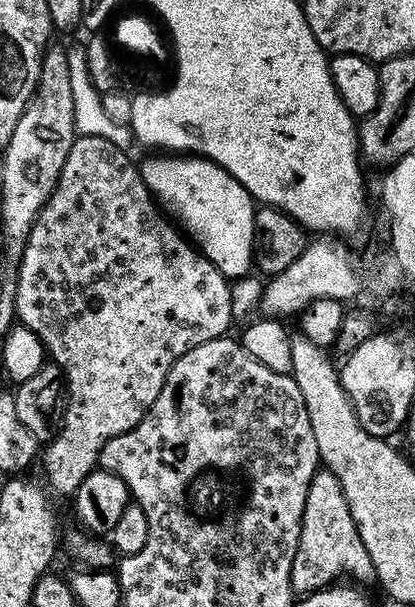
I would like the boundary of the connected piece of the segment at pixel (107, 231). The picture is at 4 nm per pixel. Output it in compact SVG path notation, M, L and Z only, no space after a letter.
M78 134L75 137L74 143L72 144L71 151L68 152L68 158L64 161L63 171L60 172L58 183L55 186L55 190L51 194L51 198L47 200L44 204L42 211L38 214L38 218L35 220L31 226L31 232L27 236L26 246L24 247L23 254L20 259L20 263L17 265L18 268L18 278L16 278L16 309L17 309L17 319L21 322L21 325L27 326L30 331L36 337L42 341L42 346L45 347L48 353L48 358L51 363L59 371L62 370L66 373L66 378L64 377L64 390L68 395L68 401L64 406L64 413L60 419L60 429L55 433L54 437L49 439L47 448L44 450L44 458L46 454L46 470L50 473L50 478L54 481L54 486L59 490L60 493L66 494L66 496L73 495L74 491L77 490L78 486L81 484L87 476L89 476L93 470L98 466L98 458L102 454L102 449L104 444L108 444L108 440L112 440L116 436L120 436L124 432L128 432L132 428L136 428L136 424L140 424L140 420L144 420L144 416L152 408L152 404L156 404L156 396L160 396L160 388L164 388L164 380L168 380L168 372L172 368L172 364L176 360L180 360L180 356L184 356L184 352L188 352L192 348L196 348L200 344L204 344L208 340L216 340L217 338L223 337L227 333L226 330L230 326L230 317L236 313L236 307L230 295L230 285L231 283L225 276L220 272L220 268L216 268L216 264L212 264L206 257L202 254L202 251L194 245L193 242L187 240L180 233L179 227L175 225L173 221L163 211L160 209L155 197L150 193L150 189L144 184L142 179L141 169L130 159L131 155L125 150L116 148L116 144L108 144L108 140L100 140L100 136L84 136L83 134Z

